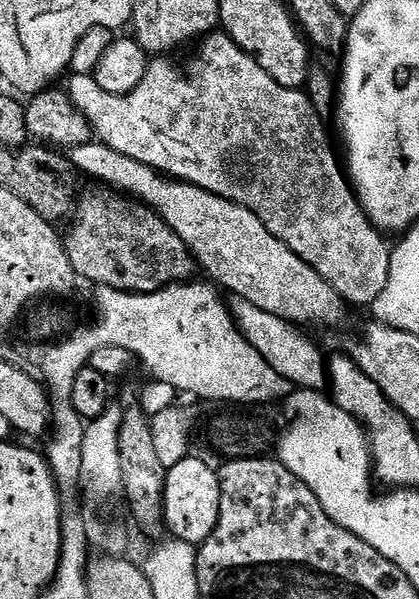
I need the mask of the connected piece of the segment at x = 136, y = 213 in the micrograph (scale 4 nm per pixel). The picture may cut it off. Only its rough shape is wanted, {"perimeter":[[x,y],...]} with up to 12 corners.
{"perimeter":[[111,188],[78,199],[76,275],[152,294],[197,263],[149,206]]}

